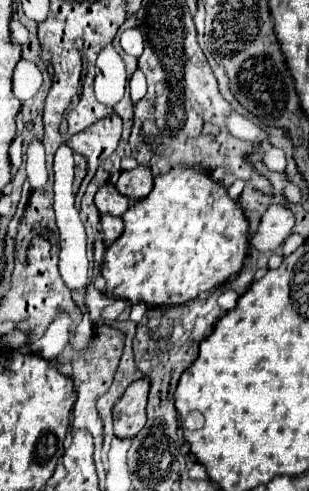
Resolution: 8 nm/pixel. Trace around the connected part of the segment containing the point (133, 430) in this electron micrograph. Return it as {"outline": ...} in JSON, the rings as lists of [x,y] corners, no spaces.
{"outline":[[[146,378],[136,380],[114,404],[114,434],[118,438],[134,438],[144,428],[148,390],[150,384]]]}

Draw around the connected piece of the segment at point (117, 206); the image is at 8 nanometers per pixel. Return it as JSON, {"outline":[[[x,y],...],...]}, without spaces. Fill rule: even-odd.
{"outline":[[[110,182],[100,186],[100,190],[96,192],[94,202],[96,202],[96,208],[100,210],[100,214],[110,214],[110,216],[122,216],[130,206],[128,196],[120,194],[116,190],[116,186],[110,184]]]}

